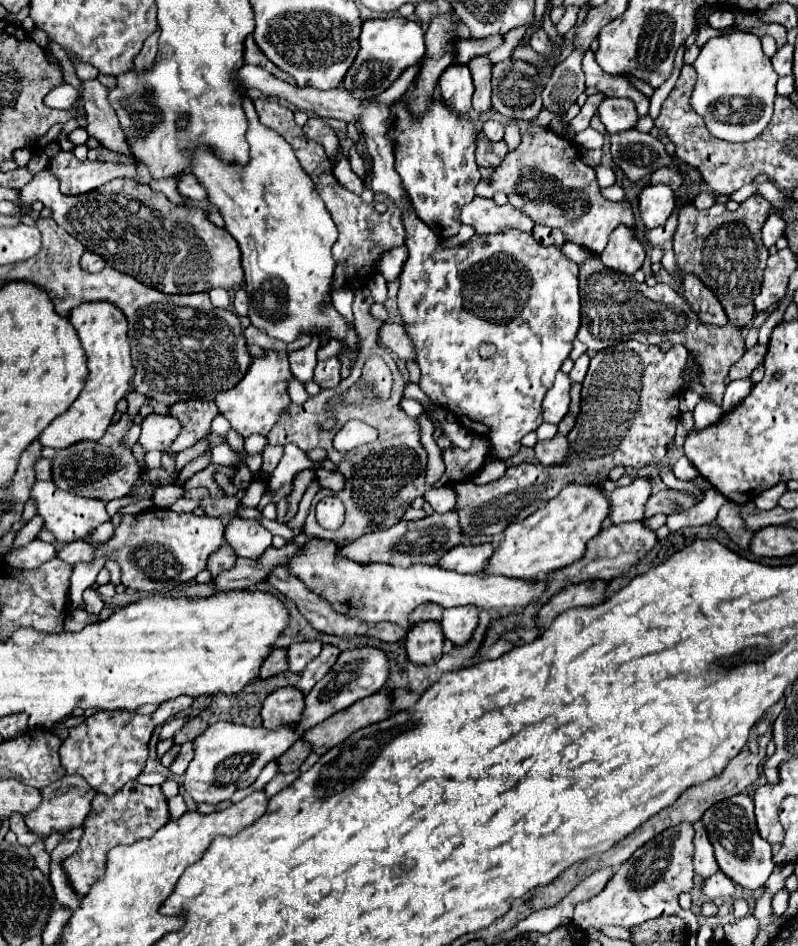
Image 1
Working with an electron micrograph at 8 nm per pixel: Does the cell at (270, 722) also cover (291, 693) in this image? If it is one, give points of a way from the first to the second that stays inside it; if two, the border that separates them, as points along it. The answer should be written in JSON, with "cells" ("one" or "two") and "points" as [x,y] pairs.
{"cells":"one","points":[[272,698]]}

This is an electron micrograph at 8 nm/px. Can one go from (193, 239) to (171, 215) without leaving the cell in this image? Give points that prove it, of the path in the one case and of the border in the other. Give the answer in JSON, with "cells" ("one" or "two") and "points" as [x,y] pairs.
{"cells":"one","points":[[178,230]]}

